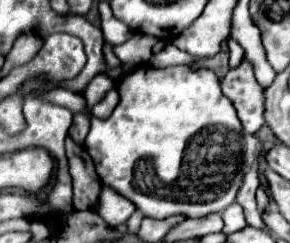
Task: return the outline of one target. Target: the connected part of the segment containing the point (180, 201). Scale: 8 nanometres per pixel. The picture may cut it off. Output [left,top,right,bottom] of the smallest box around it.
[84,64,246,218]

